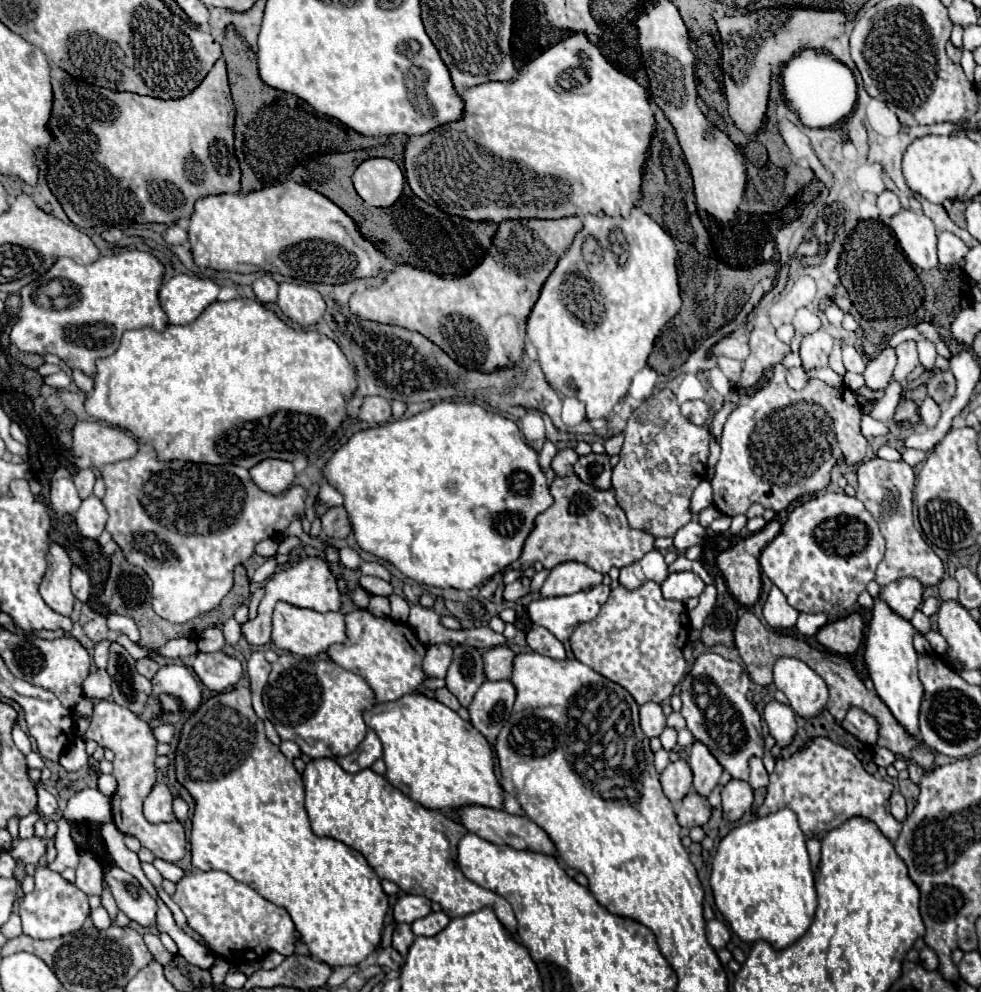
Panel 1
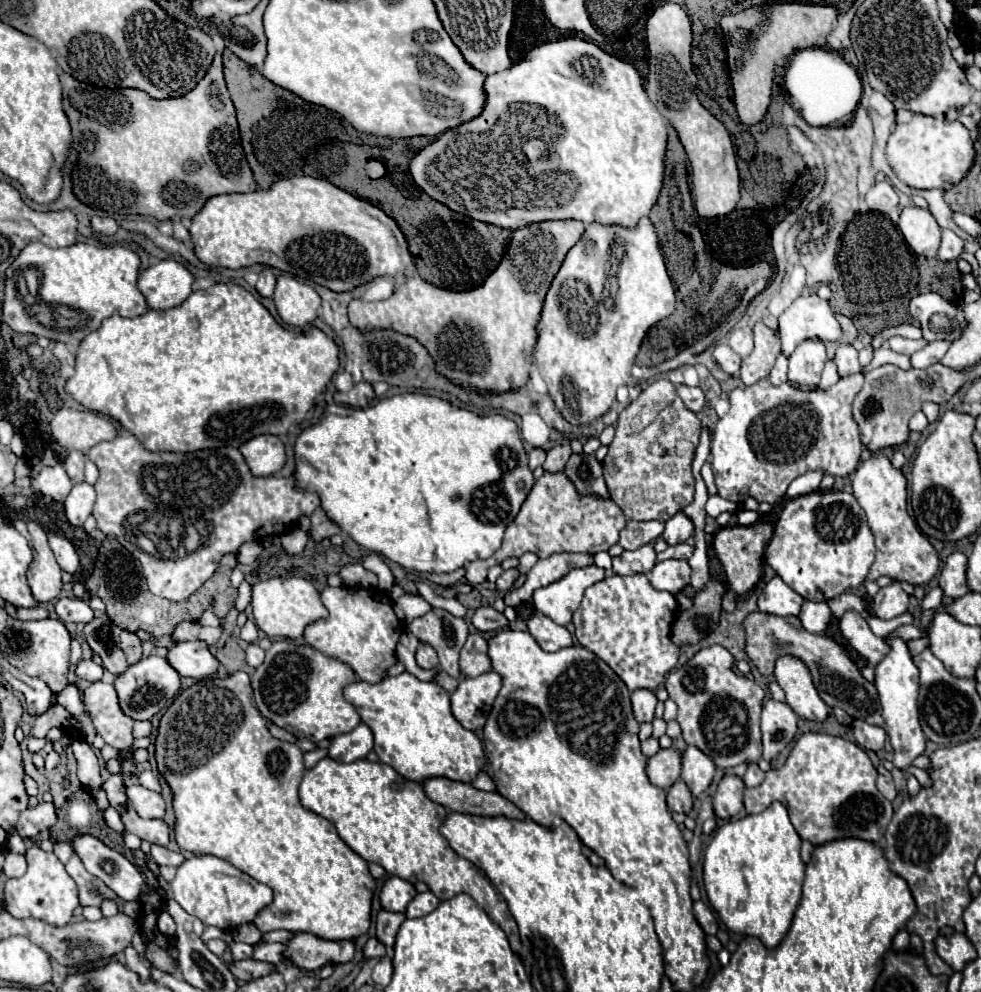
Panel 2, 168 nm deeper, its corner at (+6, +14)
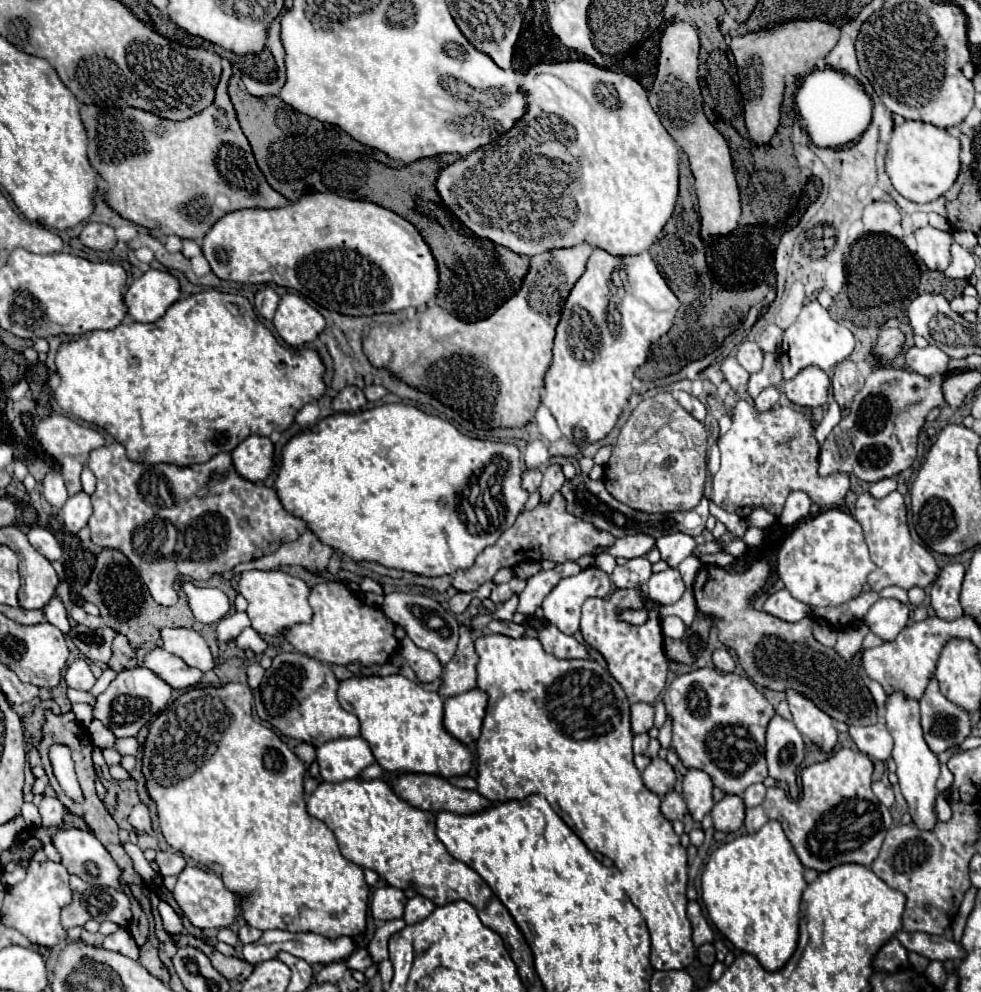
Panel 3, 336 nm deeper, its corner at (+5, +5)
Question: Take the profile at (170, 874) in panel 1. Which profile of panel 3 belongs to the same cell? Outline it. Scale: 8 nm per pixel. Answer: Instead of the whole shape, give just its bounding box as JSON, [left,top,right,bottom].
[156,851,186,877]

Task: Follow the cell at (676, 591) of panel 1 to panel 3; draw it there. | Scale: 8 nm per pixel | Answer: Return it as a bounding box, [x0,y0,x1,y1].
[646,569,686,605]

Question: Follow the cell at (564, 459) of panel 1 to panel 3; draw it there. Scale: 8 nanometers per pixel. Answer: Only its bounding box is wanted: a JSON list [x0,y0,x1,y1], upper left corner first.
[540,465,566,501]

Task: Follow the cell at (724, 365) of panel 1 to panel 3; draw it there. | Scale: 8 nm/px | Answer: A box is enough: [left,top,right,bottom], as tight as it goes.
[722,355,748,391]

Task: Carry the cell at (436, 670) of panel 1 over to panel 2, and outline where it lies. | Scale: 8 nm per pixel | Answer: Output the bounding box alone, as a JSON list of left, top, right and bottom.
[417,644,439,670]

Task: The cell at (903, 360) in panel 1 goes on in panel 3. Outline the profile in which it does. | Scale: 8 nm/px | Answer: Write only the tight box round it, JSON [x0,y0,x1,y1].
[906,345,950,375]

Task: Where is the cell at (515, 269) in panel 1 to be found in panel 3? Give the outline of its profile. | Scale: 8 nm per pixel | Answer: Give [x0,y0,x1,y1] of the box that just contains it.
[362,243,592,429]

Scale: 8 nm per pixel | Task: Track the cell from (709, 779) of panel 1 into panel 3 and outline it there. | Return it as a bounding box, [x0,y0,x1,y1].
[684,769,714,821]

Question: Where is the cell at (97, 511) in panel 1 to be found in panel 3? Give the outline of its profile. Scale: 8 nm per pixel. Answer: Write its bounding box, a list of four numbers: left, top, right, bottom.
[62,491,92,533]

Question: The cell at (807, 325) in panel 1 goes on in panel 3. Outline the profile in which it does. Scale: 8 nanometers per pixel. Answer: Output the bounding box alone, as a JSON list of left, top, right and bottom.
[780,301,854,379]

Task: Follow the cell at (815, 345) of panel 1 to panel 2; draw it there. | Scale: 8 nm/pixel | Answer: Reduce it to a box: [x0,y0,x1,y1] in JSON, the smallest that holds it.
[789,340,827,388]

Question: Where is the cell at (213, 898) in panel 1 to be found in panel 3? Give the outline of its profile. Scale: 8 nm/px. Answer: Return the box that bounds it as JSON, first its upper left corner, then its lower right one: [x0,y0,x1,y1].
[172,867,242,929]

